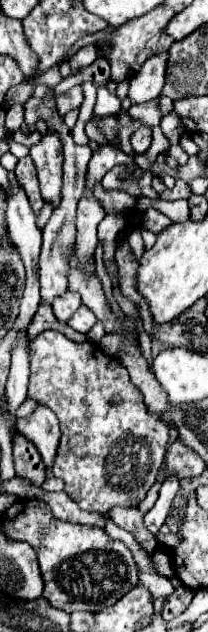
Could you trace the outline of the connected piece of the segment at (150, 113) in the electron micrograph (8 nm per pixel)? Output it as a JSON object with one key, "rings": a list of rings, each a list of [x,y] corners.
{"rings":[[[149,101],[147,105],[135,105],[129,109],[129,115],[133,119],[139,119],[141,123],[145,123],[147,127],[155,127],[155,125],[159,125],[159,103]]]}

